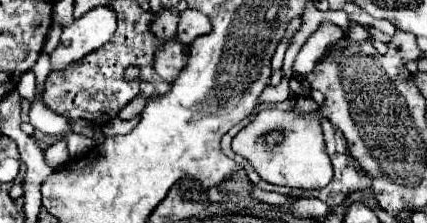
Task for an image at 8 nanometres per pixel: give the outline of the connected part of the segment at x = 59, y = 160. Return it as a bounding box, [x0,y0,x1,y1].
[44,139,70,169]

